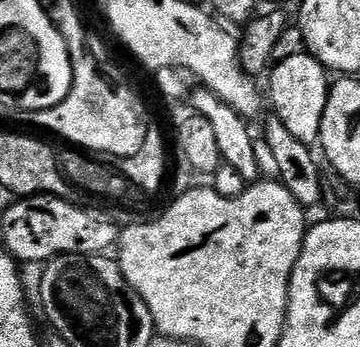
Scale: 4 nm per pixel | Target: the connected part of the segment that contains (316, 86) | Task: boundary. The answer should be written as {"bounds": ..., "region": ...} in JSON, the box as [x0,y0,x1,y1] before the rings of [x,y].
{"bounds":[267,52,331,147],"region":[[[308,52],[293,54],[281,63],[272,67],[267,86],[267,102],[273,105],[272,113],[302,144],[312,147],[321,137],[323,124],[323,108],[327,104],[327,96],[331,85],[330,75],[324,66]]]}

